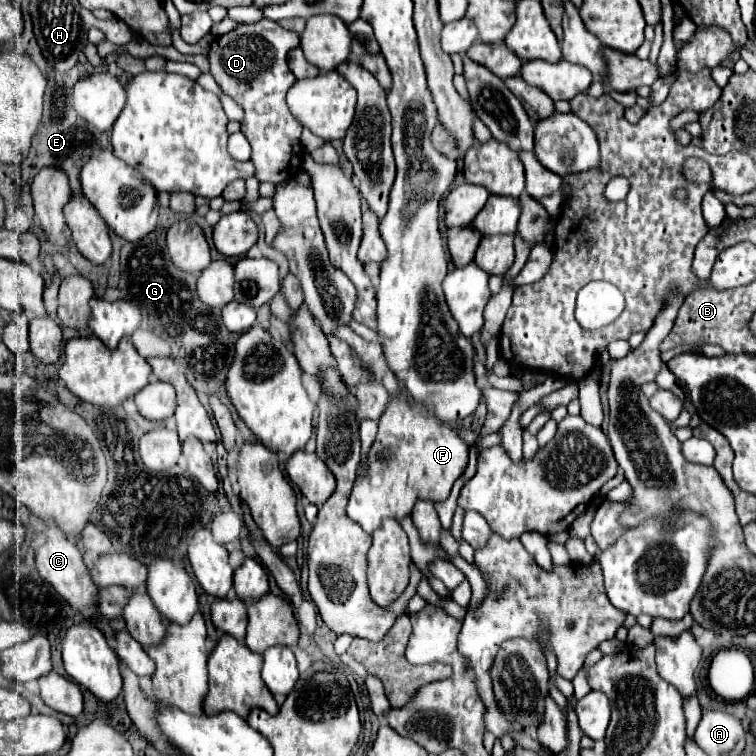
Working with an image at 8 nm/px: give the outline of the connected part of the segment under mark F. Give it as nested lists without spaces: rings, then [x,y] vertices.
[[[402,386],[400,392],[390,394],[390,402],[378,420],[378,436],[348,502],[348,518],[372,534],[380,528],[382,518],[402,520],[408,516],[418,498],[432,502],[446,500],[466,464],[468,444],[462,436],[444,424],[426,404],[414,402]]]

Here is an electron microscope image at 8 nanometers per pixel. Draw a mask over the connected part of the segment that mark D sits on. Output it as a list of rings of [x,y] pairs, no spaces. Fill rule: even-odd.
[[[262,18],[256,24],[244,24],[210,44],[210,74],[224,94],[232,96],[244,108],[242,134],[252,146],[252,164],[260,182],[288,182],[302,166],[302,126],[286,104],[286,92],[296,82],[288,68],[288,52],[300,44],[296,32],[284,30],[280,24]]]

